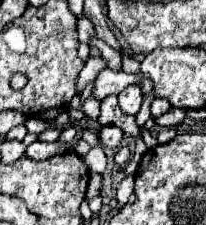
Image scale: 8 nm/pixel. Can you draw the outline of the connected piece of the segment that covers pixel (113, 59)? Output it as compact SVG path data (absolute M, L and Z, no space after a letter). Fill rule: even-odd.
M93 39L93 45L97 45L97 49L101 51L101 56L106 59L108 63L108 68L116 72L122 70L122 59L120 53L113 51L111 47L107 47L107 43L103 43L103 41L99 41L99 39Z

